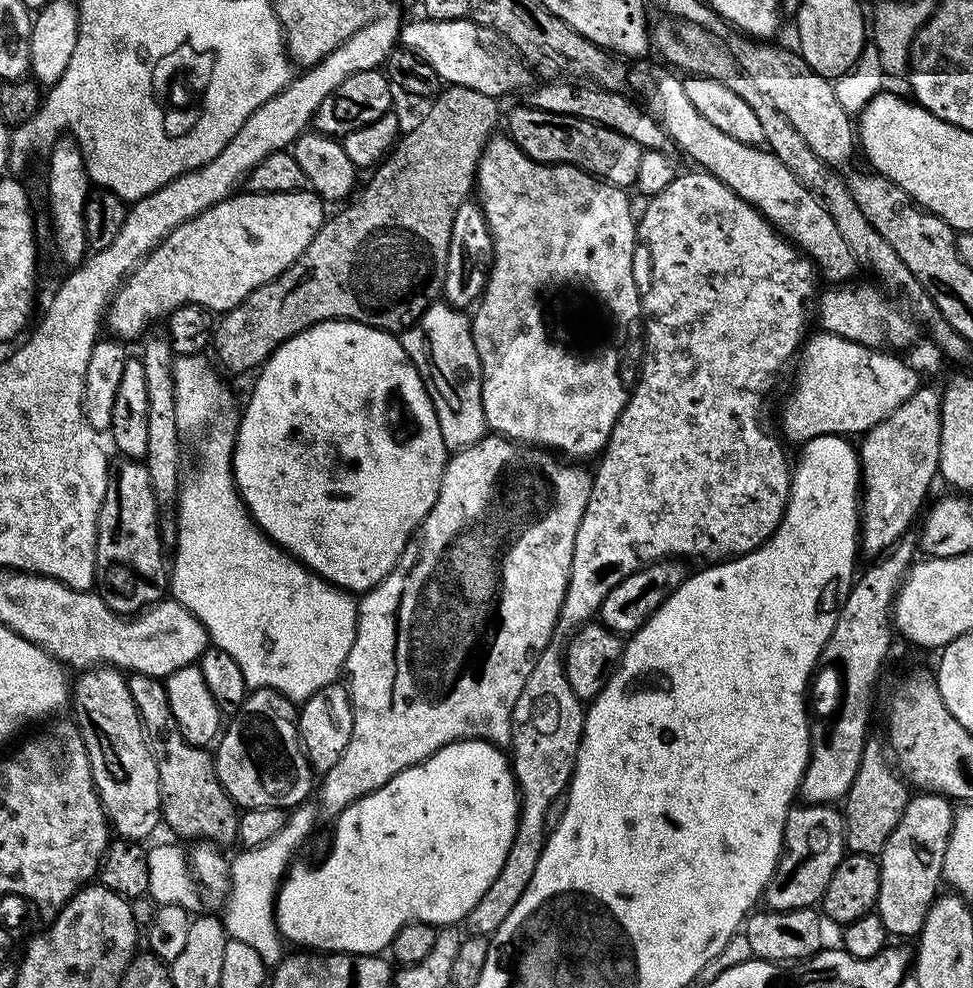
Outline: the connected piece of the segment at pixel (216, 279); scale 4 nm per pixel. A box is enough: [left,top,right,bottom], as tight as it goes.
[106,190,325,342]

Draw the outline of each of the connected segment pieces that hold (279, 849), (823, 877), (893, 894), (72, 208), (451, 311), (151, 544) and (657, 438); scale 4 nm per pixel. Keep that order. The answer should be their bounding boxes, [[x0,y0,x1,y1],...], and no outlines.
[[222,803,321,966],[763,803,845,912],[874,791,953,937],[48,134,94,266],[399,302,486,450],[96,458,170,618],[466,170,818,937]]

